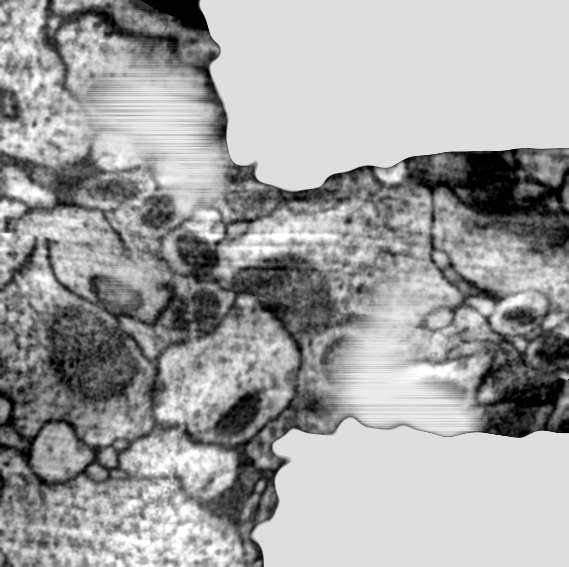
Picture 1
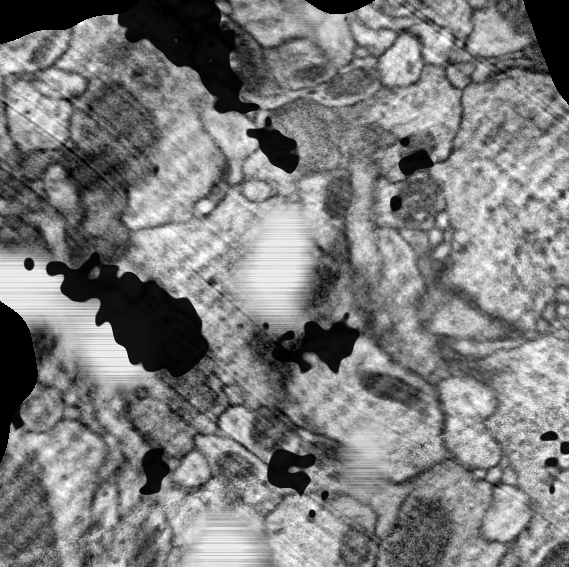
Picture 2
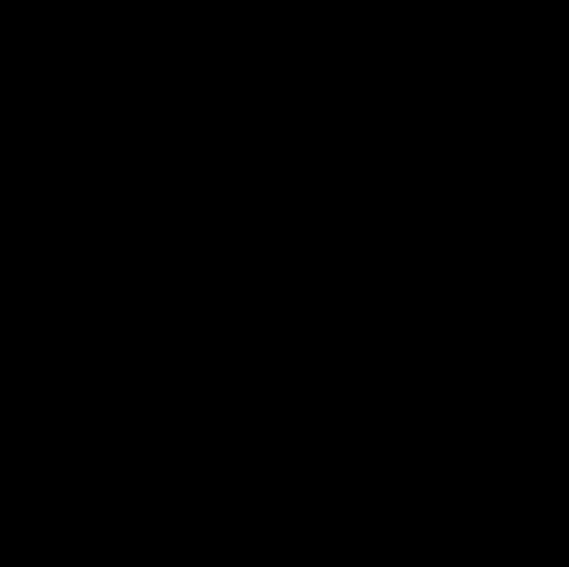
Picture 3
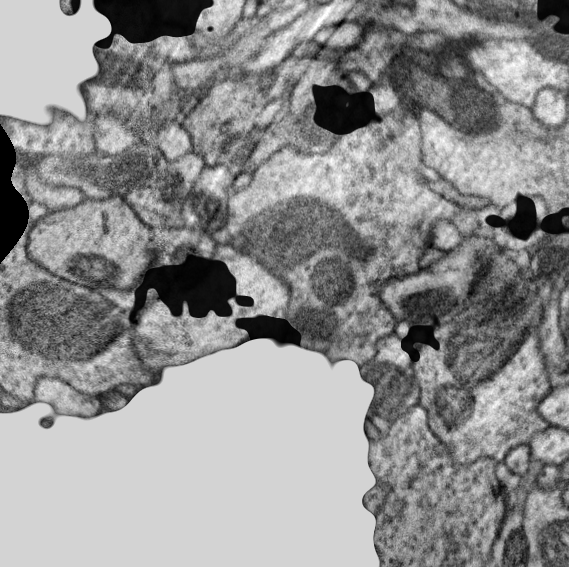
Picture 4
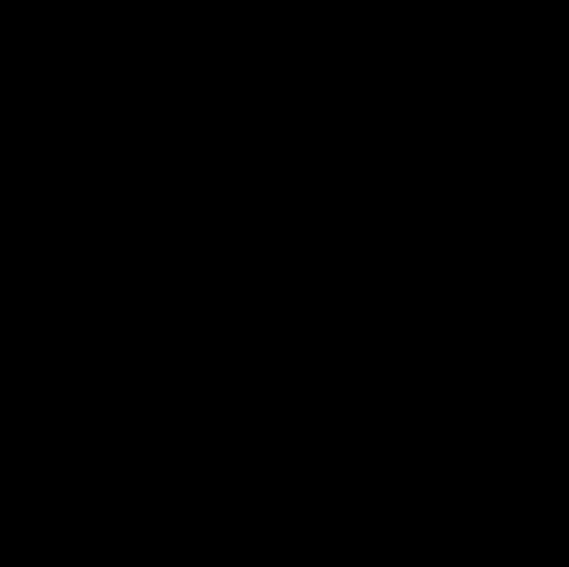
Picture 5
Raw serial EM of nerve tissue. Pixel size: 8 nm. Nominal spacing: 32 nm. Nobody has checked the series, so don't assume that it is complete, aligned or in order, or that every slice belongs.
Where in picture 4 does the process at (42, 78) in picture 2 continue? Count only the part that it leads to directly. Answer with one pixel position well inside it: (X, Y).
(550, 112)

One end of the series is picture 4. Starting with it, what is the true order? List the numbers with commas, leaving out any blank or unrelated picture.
4, 1, 2

